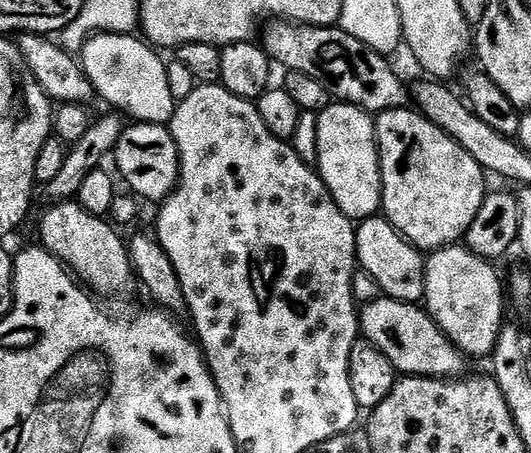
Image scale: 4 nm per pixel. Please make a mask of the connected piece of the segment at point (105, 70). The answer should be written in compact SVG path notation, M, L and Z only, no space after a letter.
M97 33L89 37L82 45L84 73L98 97L109 101L116 108L113 110L132 116L131 120L136 123L167 126L178 104L167 82L167 64L160 62L160 53L151 44L137 37L123 33Z

